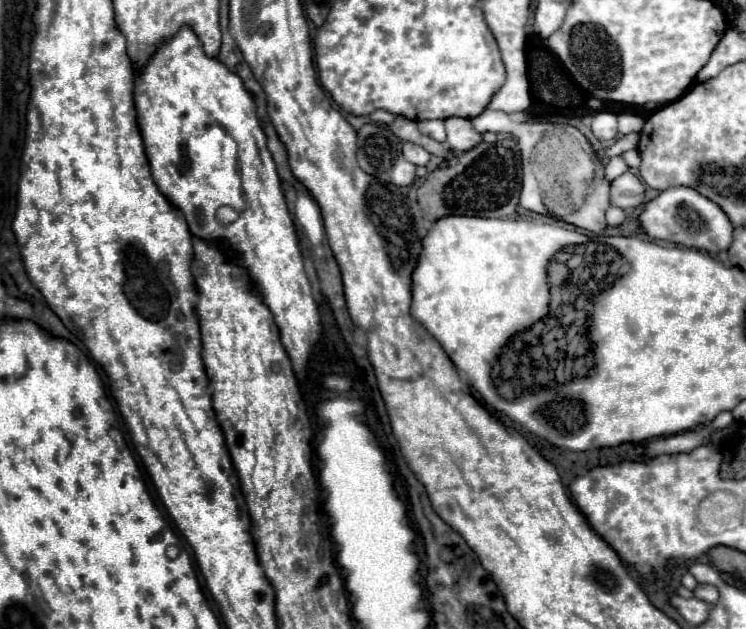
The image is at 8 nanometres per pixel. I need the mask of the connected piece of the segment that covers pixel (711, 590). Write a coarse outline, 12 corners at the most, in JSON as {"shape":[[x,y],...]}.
{"shape":[[699,584],[693,590],[695,598],[715,604],[719,598],[717,588]]}

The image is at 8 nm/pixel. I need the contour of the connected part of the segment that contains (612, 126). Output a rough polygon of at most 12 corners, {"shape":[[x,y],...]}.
{"shape":[[595,114],[591,130],[603,142],[617,136],[617,114]]}

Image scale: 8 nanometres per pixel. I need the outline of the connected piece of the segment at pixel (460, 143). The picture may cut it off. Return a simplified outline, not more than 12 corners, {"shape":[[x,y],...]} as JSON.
{"shape":[[447,118],[447,146],[465,152],[481,142],[469,118]]}

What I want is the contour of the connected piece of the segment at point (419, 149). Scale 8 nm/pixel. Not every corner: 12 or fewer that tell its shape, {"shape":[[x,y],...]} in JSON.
{"shape":[[403,142],[403,156],[425,166],[431,154],[413,142]]}

